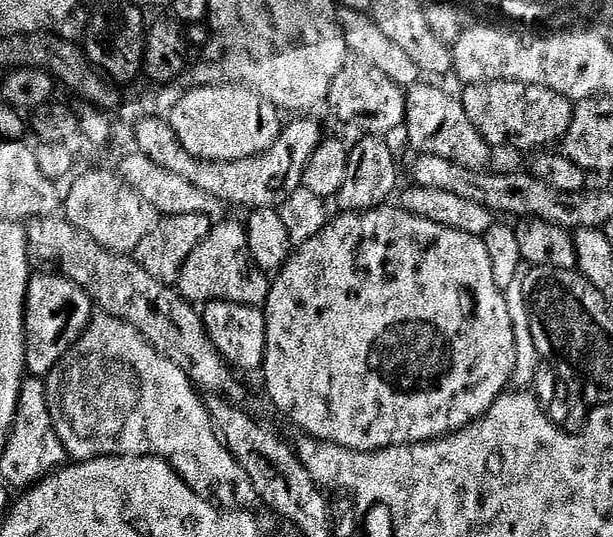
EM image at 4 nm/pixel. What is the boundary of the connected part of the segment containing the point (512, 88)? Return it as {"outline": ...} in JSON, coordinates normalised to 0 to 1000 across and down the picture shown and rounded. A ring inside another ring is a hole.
{"outline":[[[793,151],[783,158],[763,158],[754,168],[752,186],[759,199],[759,214],[765,214],[765,229],[778,236],[778,244],[794,261],[796,270],[829,270],[834,277],[873,277],[886,281],[904,266],[917,264],[928,244],[931,223],[938,212],[938,196],[922,177],[909,177],[909,169],[896,169],[896,162],[858,158],[848,151]]]}

